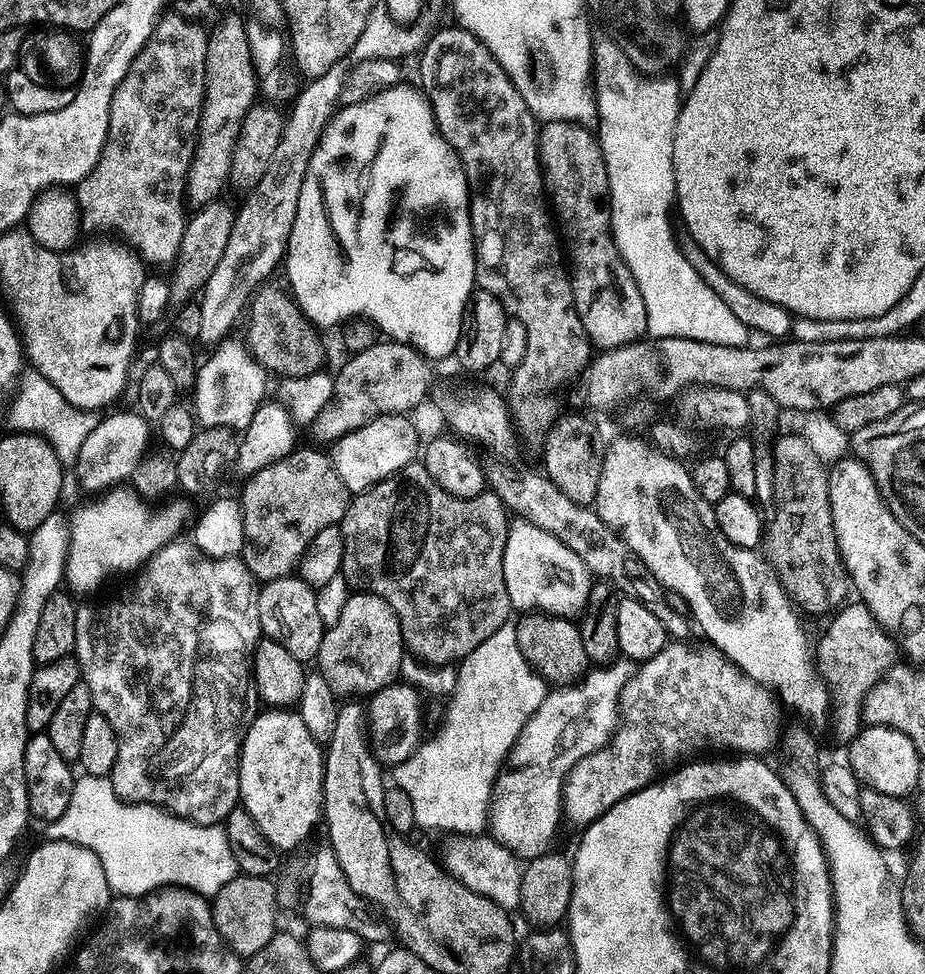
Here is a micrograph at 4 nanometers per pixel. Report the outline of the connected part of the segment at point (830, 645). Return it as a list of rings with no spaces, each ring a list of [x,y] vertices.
[[[863,602],[852,603],[845,603],[827,621],[828,629],[820,644],[818,640],[814,648],[820,675],[824,677],[834,701],[834,712],[836,708],[836,736],[843,742],[851,742],[860,733],[864,719],[864,699],[872,687],[888,675],[898,660],[898,644],[891,631],[876,621]]]

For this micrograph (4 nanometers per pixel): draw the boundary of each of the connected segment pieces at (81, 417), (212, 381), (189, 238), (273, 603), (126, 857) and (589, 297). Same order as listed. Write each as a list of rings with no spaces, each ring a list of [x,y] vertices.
[[[35,370],[21,371],[11,404],[8,420],[15,431],[33,432],[35,436],[42,437],[58,454],[61,464],[75,465],[82,442],[86,442],[90,430],[94,430],[96,425],[97,417],[93,413],[70,406],[70,402],[66,402],[66,398],[62,398],[62,394],[58,394],[58,390],[54,390],[54,386],[50,386],[50,382]]]
[[[225,338],[211,349],[208,361],[197,367],[194,372],[194,389],[196,388],[196,404],[194,411],[196,419],[205,428],[217,430],[243,430],[250,426],[250,418],[258,410],[258,406],[265,403],[268,392],[269,373],[252,356],[248,355],[245,347],[233,338]]]
[[[217,198],[208,204],[199,205],[195,211],[196,213],[193,211],[189,215],[188,225],[182,236],[180,255],[174,264],[176,273],[170,276],[172,302],[176,306],[189,303],[203,289],[210,274],[214,274],[214,266],[218,266],[218,261],[222,258],[222,250],[226,250],[230,230],[234,230],[236,208],[228,205],[224,198]]]
[[[298,574],[263,581],[259,585],[258,618],[261,633],[267,639],[278,642],[302,662],[315,661],[320,655],[322,638],[326,631],[318,614],[316,589],[310,587]]]
[[[77,775],[76,785],[70,794],[70,806],[66,806],[62,818],[44,824],[42,830],[49,840],[65,840],[89,848],[98,858],[108,887],[116,896],[147,896],[150,892],[175,886],[212,898],[222,890],[222,886],[226,886],[226,882],[238,875],[228,835],[220,824],[196,824],[157,808],[155,804],[133,804],[121,800],[111,779],[106,776]]]
[[[571,120],[544,124],[539,134],[544,187],[566,245],[578,318],[582,318],[588,339],[597,349],[634,344],[648,332],[646,302],[642,302],[638,282],[634,282],[634,274],[630,274],[614,242],[608,175],[600,141],[589,129]]]

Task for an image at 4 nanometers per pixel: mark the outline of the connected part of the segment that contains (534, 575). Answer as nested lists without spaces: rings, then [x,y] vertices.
[[[523,518],[513,519],[508,525],[502,574],[506,578],[506,594],[510,594],[512,607],[520,614],[542,611],[552,616],[579,617],[594,583],[582,558],[566,542]]]

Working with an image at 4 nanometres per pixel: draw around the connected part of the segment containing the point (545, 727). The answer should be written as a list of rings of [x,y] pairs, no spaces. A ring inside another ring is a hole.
[[[617,658],[607,666],[589,671],[582,682],[553,687],[542,706],[527,723],[519,742],[508,755],[507,767],[500,773],[490,809],[491,835],[519,858],[541,856],[553,847],[552,839],[560,828],[560,816],[562,820],[564,782],[580,760],[592,756],[611,741],[612,733],[615,732],[622,715],[620,696],[623,695],[624,687],[628,685],[633,672],[633,661]]]

